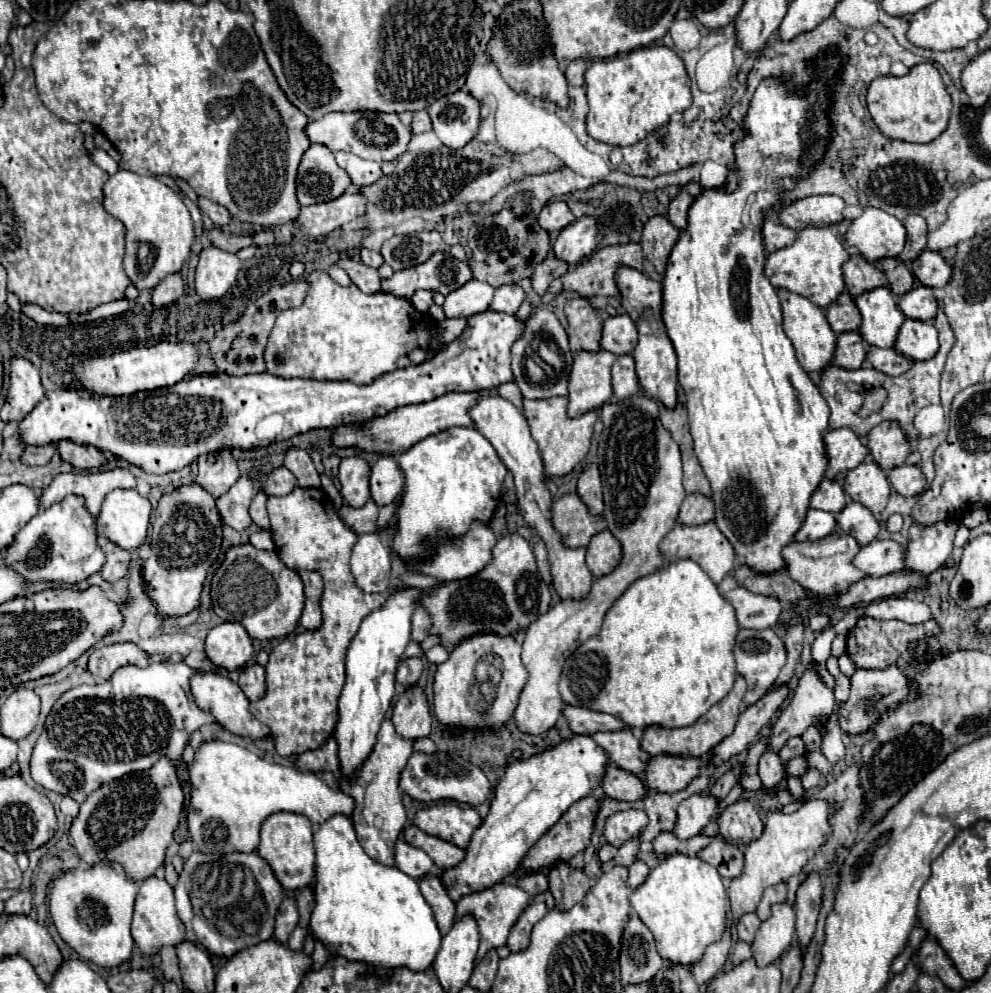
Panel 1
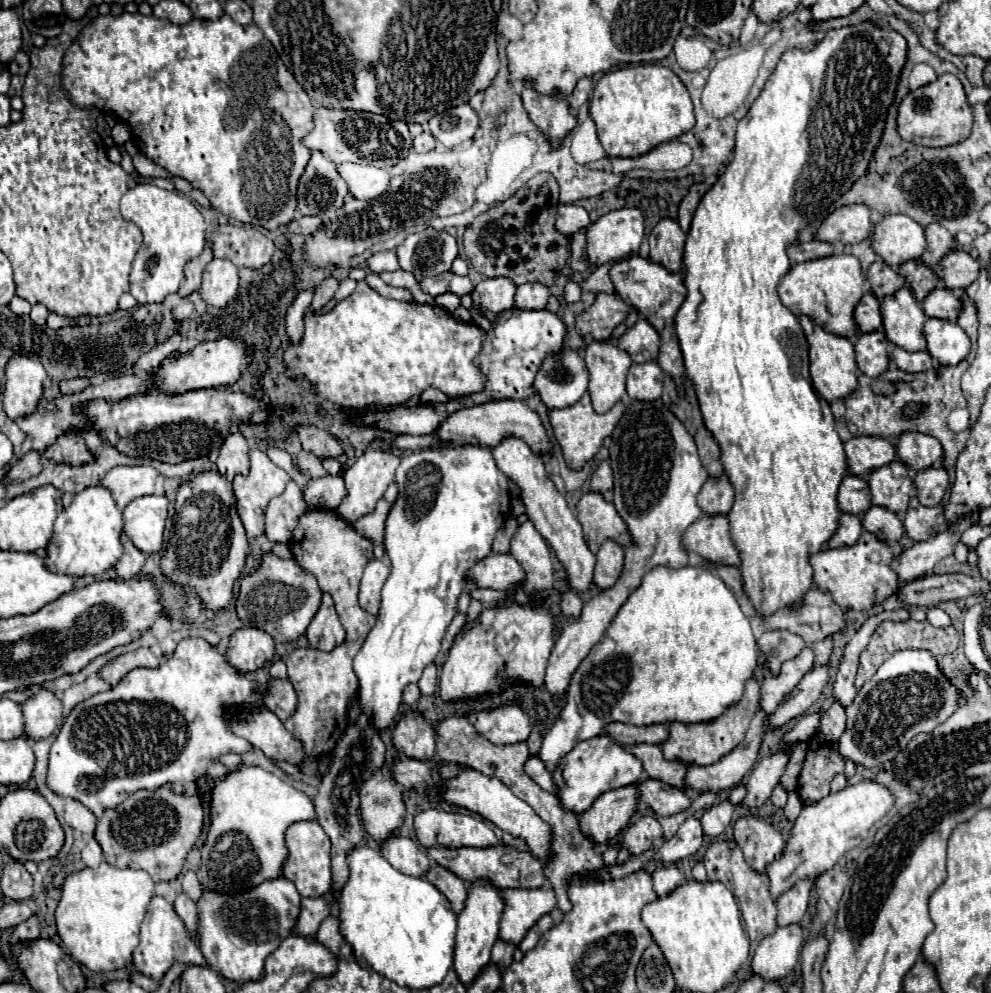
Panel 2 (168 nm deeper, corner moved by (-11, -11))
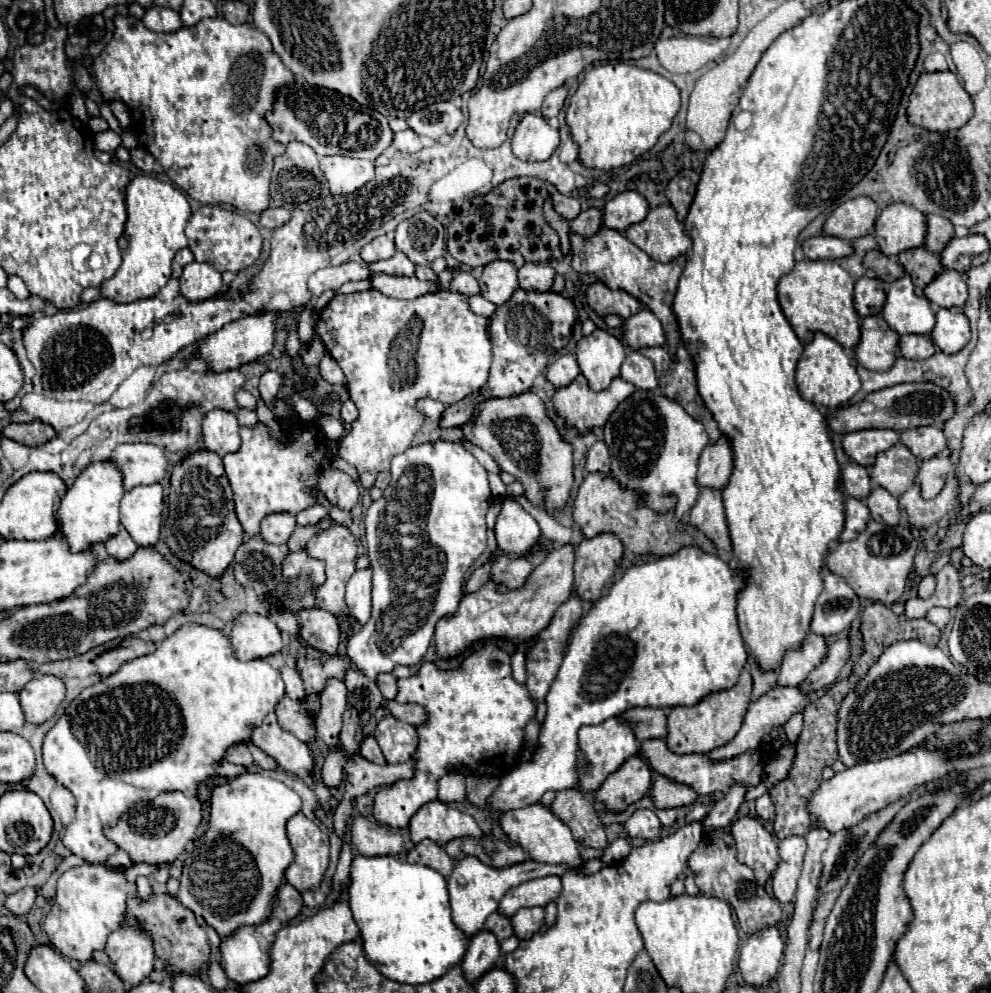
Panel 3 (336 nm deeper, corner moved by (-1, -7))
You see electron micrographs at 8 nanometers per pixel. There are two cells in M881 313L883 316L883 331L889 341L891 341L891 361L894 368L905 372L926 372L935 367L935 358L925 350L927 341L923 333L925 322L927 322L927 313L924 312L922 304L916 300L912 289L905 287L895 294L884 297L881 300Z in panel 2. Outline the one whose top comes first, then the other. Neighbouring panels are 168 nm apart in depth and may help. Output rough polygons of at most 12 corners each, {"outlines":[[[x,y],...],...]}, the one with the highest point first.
{"outlines":[[[910,287],[881,300],[891,346],[925,350],[929,316]],[[927,350],[910,352],[890,351],[894,368],[926,372],[937,365]]]}

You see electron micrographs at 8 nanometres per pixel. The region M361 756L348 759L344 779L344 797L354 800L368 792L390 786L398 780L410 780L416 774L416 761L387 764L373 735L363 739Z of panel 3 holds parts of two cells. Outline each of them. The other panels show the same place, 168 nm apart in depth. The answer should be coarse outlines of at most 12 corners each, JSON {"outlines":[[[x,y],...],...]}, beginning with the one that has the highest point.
{"outlines":[[[373,735],[363,739],[359,751],[362,758],[385,766],[386,757]],[[361,756],[348,759],[344,797],[410,780],[416,761],[379,766]]]}

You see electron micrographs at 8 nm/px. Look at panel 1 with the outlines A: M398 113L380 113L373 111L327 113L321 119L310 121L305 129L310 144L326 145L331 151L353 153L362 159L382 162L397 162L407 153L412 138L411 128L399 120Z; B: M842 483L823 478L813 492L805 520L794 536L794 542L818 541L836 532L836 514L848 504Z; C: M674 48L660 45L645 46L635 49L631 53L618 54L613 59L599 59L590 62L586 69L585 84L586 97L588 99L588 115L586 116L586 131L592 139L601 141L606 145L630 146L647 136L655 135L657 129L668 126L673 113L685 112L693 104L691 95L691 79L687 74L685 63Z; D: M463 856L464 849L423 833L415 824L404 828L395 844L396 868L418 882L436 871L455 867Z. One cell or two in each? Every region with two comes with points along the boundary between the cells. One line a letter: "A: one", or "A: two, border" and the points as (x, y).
A: one
B: two, border (810, 508), (825, 510), (835, 514)
C: one
D: two, border (401, 837), (410, 844), (420, 848), (432, 861), (436, 870)

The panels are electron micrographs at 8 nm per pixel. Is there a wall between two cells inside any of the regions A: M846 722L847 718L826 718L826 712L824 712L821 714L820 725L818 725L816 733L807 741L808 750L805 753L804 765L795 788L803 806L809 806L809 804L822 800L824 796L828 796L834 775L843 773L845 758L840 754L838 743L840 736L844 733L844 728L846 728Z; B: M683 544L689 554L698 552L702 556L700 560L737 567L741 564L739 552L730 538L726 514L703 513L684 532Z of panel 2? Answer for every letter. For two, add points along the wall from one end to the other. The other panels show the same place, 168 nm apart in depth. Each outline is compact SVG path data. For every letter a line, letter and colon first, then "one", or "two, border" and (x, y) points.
A: one
B: one

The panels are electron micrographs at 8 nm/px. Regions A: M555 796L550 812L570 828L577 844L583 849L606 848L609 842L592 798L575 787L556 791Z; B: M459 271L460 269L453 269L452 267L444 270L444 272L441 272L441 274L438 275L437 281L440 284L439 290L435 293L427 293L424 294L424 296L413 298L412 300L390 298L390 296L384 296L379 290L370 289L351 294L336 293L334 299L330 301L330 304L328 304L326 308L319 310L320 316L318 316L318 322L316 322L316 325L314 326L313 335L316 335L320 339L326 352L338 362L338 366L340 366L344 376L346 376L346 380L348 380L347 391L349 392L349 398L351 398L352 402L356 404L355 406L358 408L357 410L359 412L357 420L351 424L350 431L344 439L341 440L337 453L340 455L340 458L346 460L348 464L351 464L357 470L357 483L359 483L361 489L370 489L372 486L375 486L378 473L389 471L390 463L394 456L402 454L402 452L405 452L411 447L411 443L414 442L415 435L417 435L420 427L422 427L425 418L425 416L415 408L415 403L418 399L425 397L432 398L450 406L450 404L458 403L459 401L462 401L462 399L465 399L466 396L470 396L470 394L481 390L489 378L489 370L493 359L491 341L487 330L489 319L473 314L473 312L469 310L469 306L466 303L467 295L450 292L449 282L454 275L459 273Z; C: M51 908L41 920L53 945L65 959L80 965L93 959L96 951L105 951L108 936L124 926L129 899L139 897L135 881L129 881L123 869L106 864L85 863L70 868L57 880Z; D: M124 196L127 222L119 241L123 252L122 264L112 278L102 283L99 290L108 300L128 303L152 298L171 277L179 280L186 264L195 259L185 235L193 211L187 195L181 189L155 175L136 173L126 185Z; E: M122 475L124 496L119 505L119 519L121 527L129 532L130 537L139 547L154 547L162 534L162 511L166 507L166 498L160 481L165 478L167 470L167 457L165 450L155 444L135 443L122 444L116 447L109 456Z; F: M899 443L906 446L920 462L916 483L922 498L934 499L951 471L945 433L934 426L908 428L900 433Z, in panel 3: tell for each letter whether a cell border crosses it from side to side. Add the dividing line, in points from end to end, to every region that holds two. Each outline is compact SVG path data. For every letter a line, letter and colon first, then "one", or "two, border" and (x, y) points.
A: one
B: one
C: one
D: two, border (188, 247), (183, 247), (173, 257), (171, 261), (171, 276)
E: two, border (159, 483), (136, 485), (125, 491)
F: two, border (947, 452), (944, 451), (920, 462)

